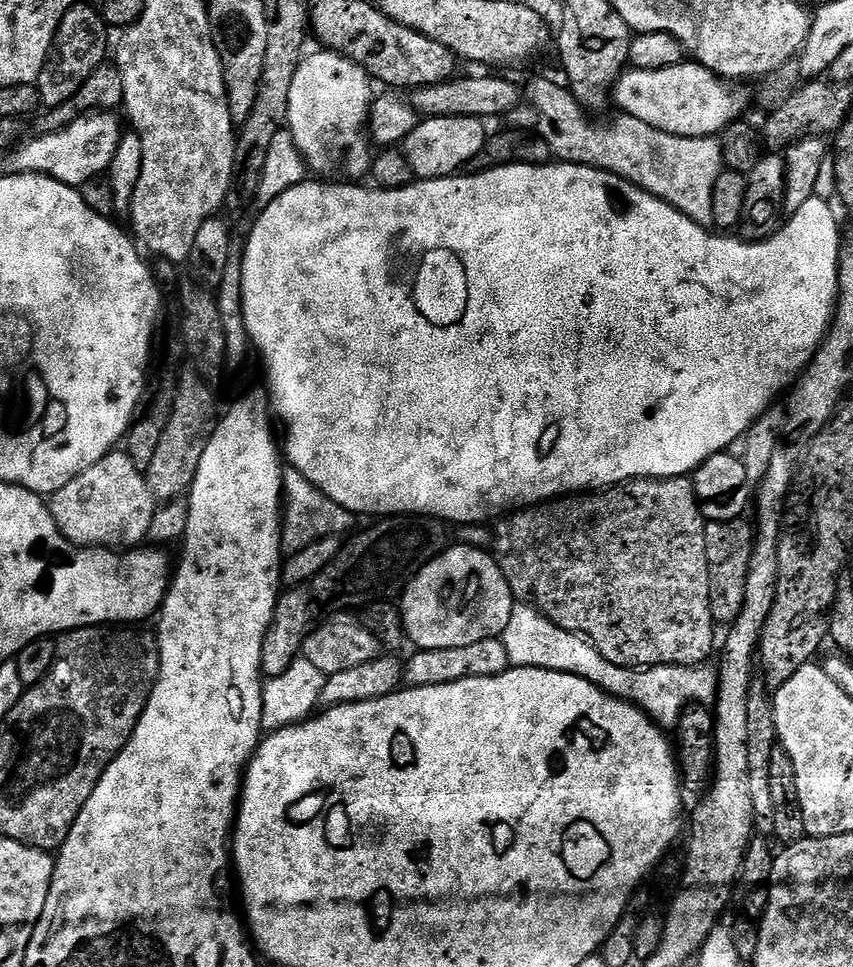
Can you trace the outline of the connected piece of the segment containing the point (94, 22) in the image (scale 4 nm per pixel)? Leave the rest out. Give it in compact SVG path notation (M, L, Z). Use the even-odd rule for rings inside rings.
M73 3L71 8L60 19L60 25L56 27L56 36L52 39L52 49L44 59L44 65L40 71L38 87L40 89L40 102L45 109L59 109L65 102L72 100L74 94L90 78L94 69L105 63L104 55L109 55L110 40L108 44L109 25L105 24L104 17L96 12L88 4Z

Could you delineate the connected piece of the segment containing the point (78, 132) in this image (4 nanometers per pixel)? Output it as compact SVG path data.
M101 110L86 116L77 116L63 128L45 131L45 136L36 136L29 144L21 143L12 156L12 168L18 172L40 172L53 176L58 182L83 186L95 181L99 172L107 173L120 145L122 127L117 113Z

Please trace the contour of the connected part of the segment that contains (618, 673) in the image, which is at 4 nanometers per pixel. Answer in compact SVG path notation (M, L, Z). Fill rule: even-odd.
M535 606L513 607L508 623L503 625L502 646L508 651L509 661L516 666L539 666L572 672L594 681L600 688L612 695L639 705L650 717L660 722L661 727L672 730L682 718L682 708L693 698L700 704L711 705L717 694L719 671L715 665L693 664L681 661L659 661L651 663L646 670L616 664L604 659L594 648L576 646L577 637L571 631L557 626ZM576 639L576 640L575 640Z

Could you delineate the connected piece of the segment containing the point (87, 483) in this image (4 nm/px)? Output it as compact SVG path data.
M113 450L66 482L66 486L51 497L50 507L61 532L69 540L88 542L93 536L96 542L112 542L108 540L116 540L119 536L147 537L152 531L158 501L152 495L141 465L136 464L127 451Z

